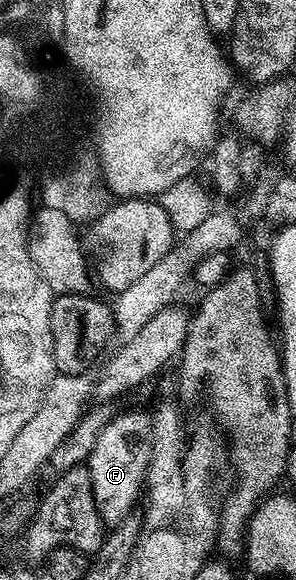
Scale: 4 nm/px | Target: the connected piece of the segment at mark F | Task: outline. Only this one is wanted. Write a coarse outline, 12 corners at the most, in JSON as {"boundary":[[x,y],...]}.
{"boundary":[[114,413],[87,465],[106,527],[134,513],[151,418]]}

